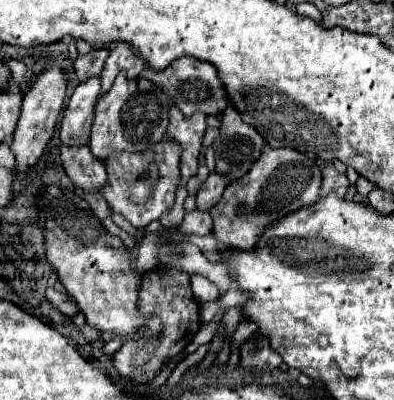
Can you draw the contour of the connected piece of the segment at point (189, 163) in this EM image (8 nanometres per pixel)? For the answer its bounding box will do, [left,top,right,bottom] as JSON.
[168,108,206,186]

